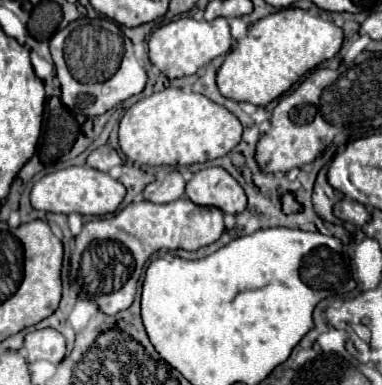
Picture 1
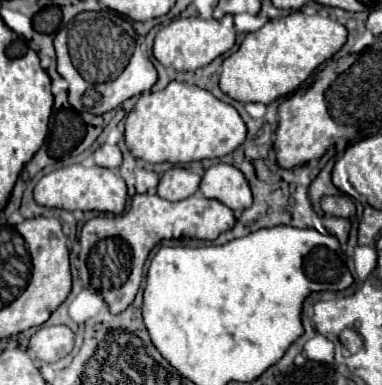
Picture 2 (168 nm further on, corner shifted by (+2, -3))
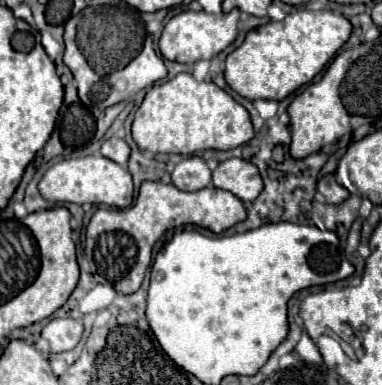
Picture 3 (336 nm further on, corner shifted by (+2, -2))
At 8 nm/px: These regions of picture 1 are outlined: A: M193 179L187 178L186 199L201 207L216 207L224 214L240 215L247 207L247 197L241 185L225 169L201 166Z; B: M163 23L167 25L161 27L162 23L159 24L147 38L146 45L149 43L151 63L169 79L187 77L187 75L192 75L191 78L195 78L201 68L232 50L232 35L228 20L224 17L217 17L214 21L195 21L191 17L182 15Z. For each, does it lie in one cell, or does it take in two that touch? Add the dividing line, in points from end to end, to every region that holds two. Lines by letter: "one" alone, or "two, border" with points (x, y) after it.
A: one
B: one

